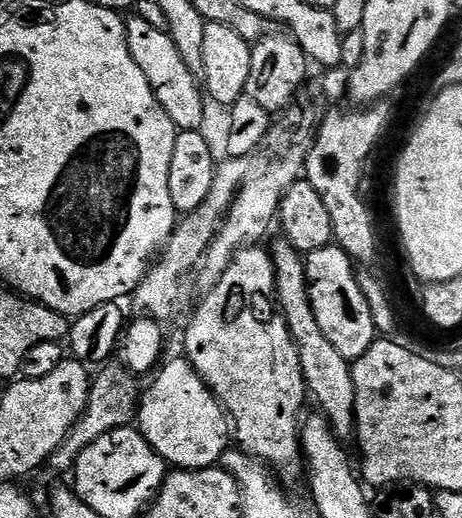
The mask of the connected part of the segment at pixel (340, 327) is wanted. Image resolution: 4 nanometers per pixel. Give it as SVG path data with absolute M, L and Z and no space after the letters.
M329 246L322 250L307 253L308 297L314 306L314 318L318 318L318 327L322 334L334 345L334 350L350 362L355 362L370 350L377 340L376 323L370 314L370 306L356 281L357 269L354 261L343 248Z

